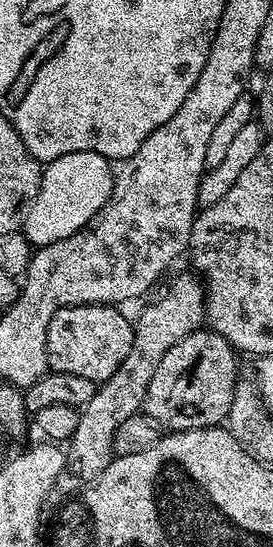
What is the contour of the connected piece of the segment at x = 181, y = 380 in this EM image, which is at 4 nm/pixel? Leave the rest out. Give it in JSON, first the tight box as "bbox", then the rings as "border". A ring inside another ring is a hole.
{"bbox":[143,327,238,431],"border":[[[207,327],[195,329],[182,343],[174,343],[146,387],[143,412],[168,431],[210,429],[227,418],[238,380],[237,350],[222,335]]]}

